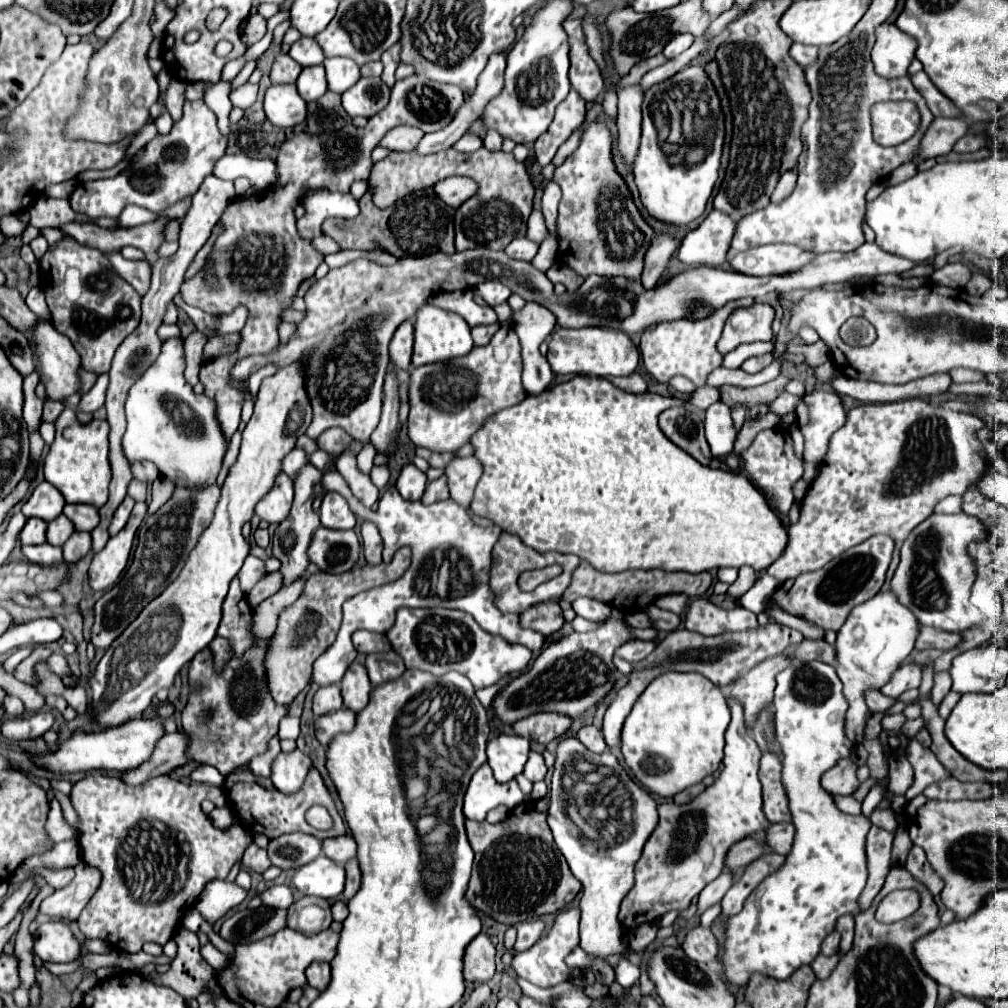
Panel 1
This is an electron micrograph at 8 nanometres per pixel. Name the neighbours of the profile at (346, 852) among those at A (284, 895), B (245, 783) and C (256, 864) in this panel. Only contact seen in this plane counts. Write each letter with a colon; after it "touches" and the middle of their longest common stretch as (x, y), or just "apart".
A: apart
B: touches (335, 836)
C: apart

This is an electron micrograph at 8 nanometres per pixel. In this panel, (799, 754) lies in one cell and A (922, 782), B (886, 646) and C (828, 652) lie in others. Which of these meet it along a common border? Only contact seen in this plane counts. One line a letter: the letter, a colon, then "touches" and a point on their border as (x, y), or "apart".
A: apart
B: touches (847, 705)
C: touches (812, 660)

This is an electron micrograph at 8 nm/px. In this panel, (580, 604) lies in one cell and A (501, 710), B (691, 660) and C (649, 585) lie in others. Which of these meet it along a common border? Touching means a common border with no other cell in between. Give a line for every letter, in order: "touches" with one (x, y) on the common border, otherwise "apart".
A: touches (607, 617)
B: apart
C: touches (594, 599)

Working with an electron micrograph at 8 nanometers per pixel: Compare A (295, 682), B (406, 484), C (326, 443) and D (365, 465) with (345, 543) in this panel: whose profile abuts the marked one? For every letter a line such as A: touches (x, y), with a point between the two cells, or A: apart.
A: touches (342, 572)
B: apart
C: apart
D: apart

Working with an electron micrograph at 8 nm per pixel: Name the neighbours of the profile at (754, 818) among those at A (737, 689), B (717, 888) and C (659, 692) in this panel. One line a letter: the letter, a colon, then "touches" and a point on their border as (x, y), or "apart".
A: touches (743, 711)
B: touches (711, 881)
C: touches (726, 728)

